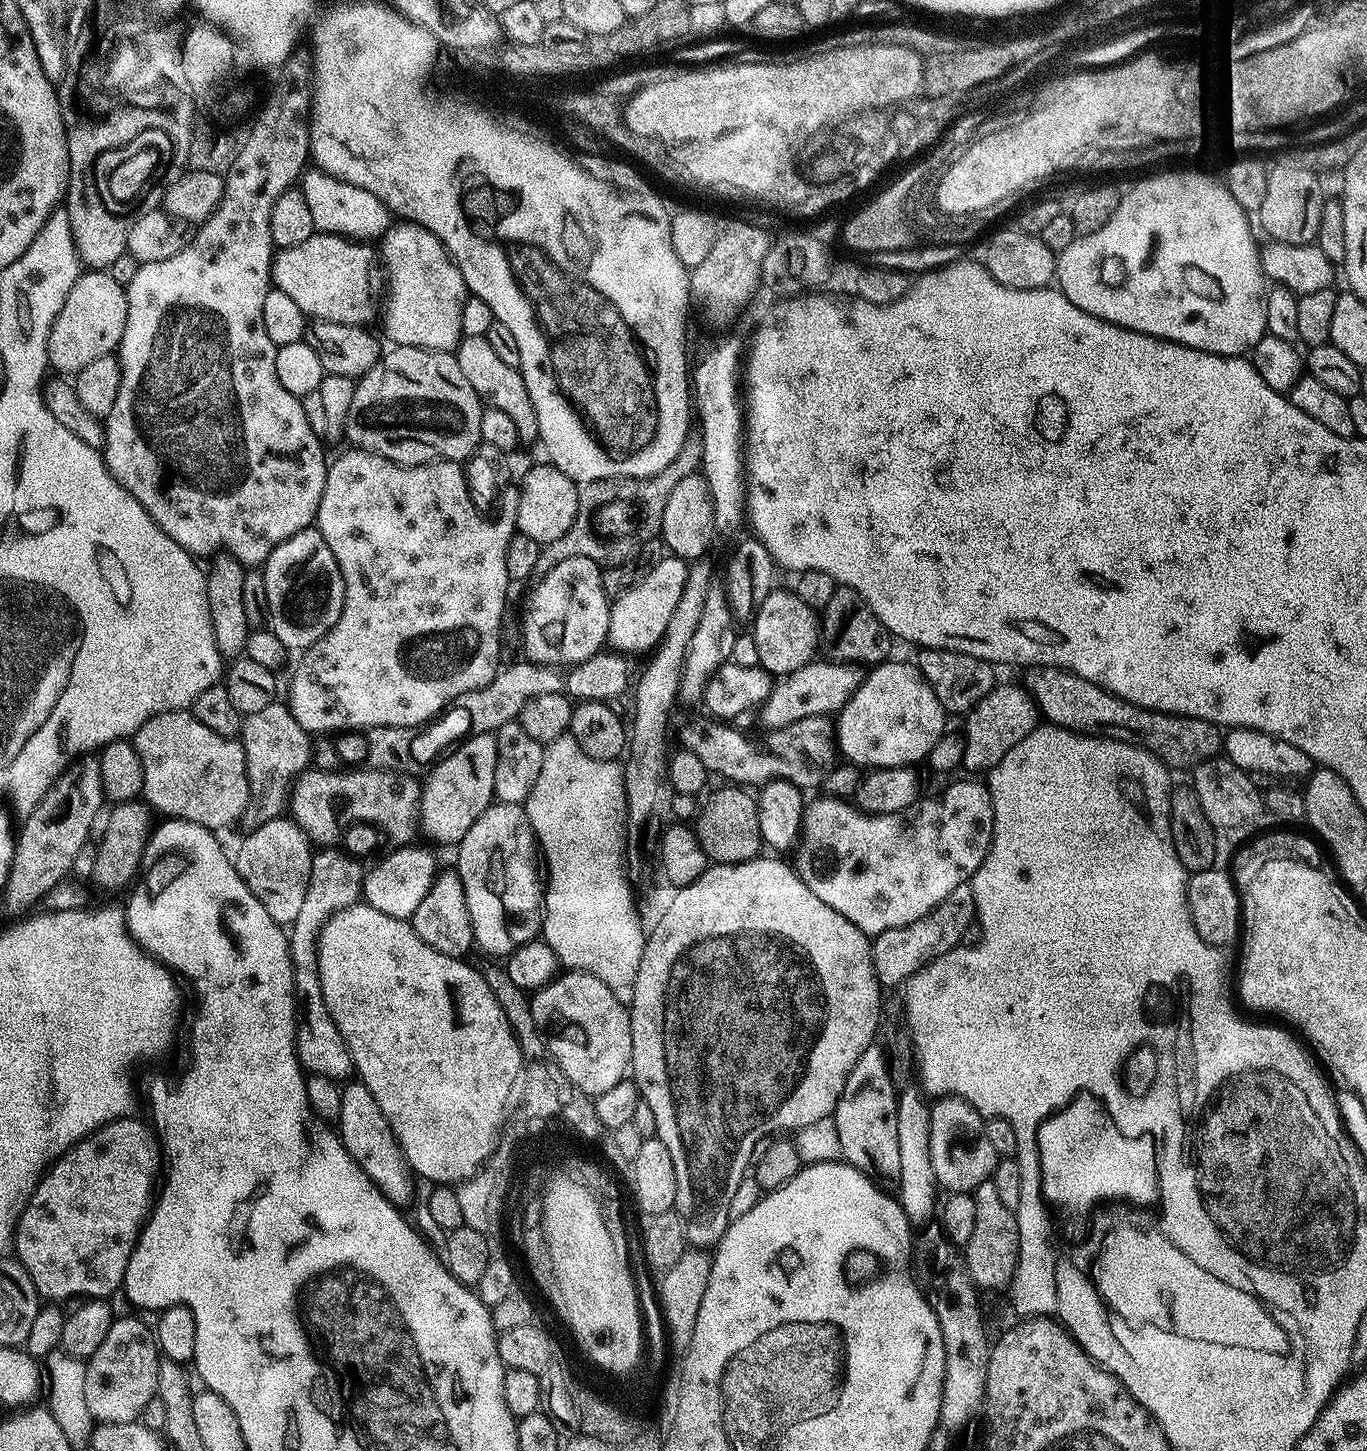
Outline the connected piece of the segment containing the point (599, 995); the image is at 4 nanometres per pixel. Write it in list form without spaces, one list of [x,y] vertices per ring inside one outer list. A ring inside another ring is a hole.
[[[569,971],[531,997],[535,1019],[548,1027],[546,1048],[574,1089],[595,1098],[629,1075],[632,1063],[632,1035],[629,1009],[619,996],[589,972]]]

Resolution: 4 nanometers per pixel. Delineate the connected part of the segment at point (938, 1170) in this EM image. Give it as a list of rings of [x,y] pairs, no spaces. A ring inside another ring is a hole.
[[[956,1096],[940,1098],[931,1105],[930,1162],[934,1162],[937,1185],[945,1193],[975,1193],[982,1182],[993,1179],[998,1163],[994,1146],[986,1138],[980,1113]]]

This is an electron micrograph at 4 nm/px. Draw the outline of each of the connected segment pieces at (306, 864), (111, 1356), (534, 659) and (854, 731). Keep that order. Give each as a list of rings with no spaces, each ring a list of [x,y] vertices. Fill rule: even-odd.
[[[277,818],[266,822],[262,826],[258,826],[258,830],[247,833],[243,839],[236,856],[234,852],[236,872],[242,878],[242,882],[246,882],[250,894],[254,894],[254,898],[258,898],[258,902],[262,902],[266,914],[270,914],[270,918],[274,918],[276,924],[290,926],[294,922],[294,918],[298,918],[298,913],[302,911],[302,902],[308,893],[308,876],[312,872],[314,855],[313,845],[305,836],[303,828],[299,828],[295,820],[291,818]]]
[[[132,1316],[113,1319],[102,1346],[87,1357],[86,1406],[93,1421],[102,1424],[131,1424],[143,1417],[147,1403],[156,1396],[158,1366],[162,1353],[151,1327]]]
[[[588,557],[566,558],[529,590],[524,604],[524,652],[531,663],[575,666],[605,647],[610,600],[604,595],[601,571],[601,565]]]
[[[895,658],[875,665],[865,675],[848,705],[840,709],[838,719],[834,727],[839,755],[868,770],[919,765],[946,731],[946,713],[930,690],[930,682],[915,663],[903,664]]]

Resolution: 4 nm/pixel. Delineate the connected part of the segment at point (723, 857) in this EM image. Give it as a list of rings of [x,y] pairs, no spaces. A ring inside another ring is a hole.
[[[724,786],[717,792],[709,791],[707,793],[708,801],[699,805],[698,811],[694,817],[694,831],[702,850],[708,856],[712,864],[741,864],[747,860],[757,859],[761,855],[762,841],[760,839],[760,827],[758,826],[758,806],[756,805],[756,796],[753,793],[744,791],[740,786]]]

